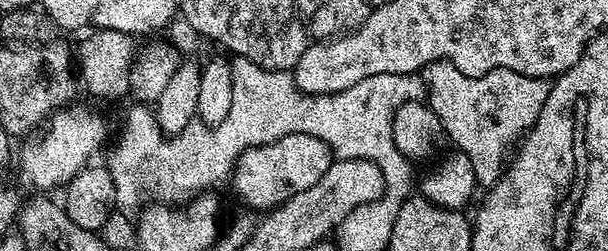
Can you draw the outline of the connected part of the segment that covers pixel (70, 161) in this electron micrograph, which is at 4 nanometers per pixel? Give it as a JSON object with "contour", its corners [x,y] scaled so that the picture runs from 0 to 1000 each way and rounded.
{"contour":[[[130,426],[99,430],[81,470],[84,526],[74,530],[72,542],[53,538],[33,606],[30,594],[31,669],[38,681],[39,709],[54,745],[64,749],[58,757],[81,757],[74,749],[90,749],[95,733],[97,745],[109,741],[133,673],[151,649],[150,618],[169,570],[178,570],[174,486],[153,434]]]}

